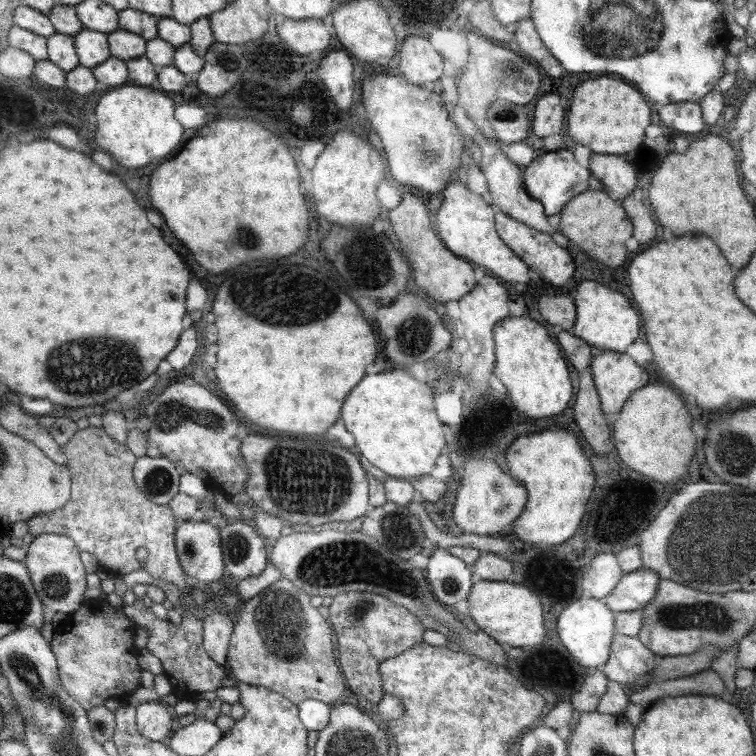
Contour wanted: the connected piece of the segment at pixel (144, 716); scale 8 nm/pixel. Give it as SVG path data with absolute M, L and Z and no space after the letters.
M160 701L139 704L136 722L138 732L152 741L164 741L172 734L172 718Z

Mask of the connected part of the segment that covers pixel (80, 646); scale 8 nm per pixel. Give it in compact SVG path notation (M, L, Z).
M106 599L86 600L77 612L57 627L51 640L63 688L87 711L104 706L106 700L114 696L135 692L140 686L142 670L134 646L137 626L122 609L120 605L116 608L108 606Z

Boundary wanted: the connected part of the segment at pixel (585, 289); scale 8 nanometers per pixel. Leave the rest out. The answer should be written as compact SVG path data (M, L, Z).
M582 282L573 299L576 303L576 320L572 333L591 347L622 354L640 336L640 316L620 292L610 290L598 282Z

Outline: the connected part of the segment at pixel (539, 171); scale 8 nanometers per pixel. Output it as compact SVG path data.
M558 149L556 151L542 151L524 169L526 175L526 187L532 198L540 201L548 216L560 214L567 207L567 202L588 190L590 180L590 169L582 168L576 164L574 156L569 149Z

